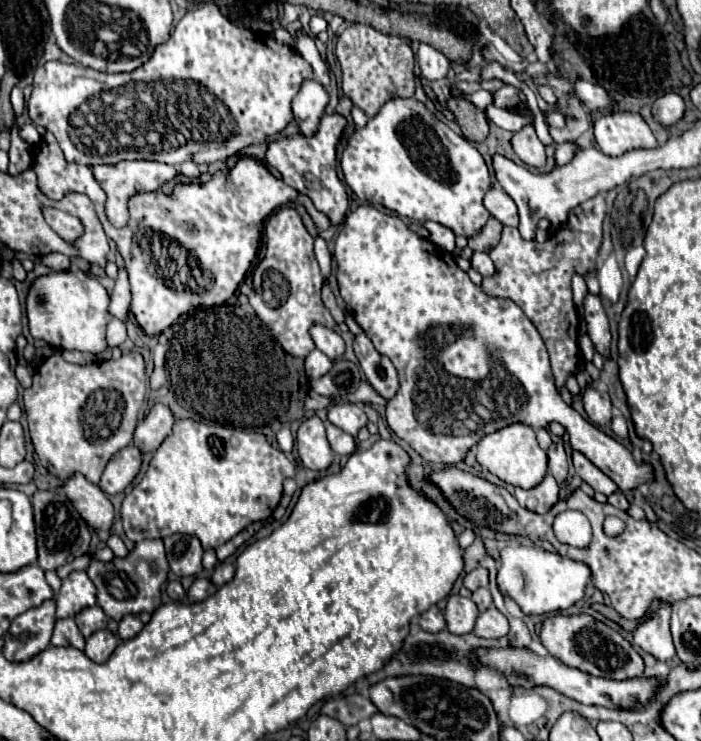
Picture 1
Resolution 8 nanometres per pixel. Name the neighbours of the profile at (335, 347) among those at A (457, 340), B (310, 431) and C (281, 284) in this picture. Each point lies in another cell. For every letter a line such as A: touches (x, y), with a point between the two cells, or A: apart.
A: apart
B: apart
C: touches (310, 334)

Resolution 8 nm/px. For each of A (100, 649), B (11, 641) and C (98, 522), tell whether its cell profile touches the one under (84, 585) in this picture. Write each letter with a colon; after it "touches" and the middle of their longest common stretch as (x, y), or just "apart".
A: apart
B: touches (55, 608)
C: apart

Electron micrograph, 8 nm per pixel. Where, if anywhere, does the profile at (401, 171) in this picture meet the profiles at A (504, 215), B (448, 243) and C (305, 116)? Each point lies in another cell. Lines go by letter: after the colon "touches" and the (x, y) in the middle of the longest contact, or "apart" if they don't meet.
A: touches (484, 204)
B: touches (442, 225)
C: apart

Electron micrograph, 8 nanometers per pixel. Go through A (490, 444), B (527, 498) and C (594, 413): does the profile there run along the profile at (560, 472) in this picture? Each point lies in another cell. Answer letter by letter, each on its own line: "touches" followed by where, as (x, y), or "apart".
A: touches (547, 461)
B: touches (554, 478)
C: apart

